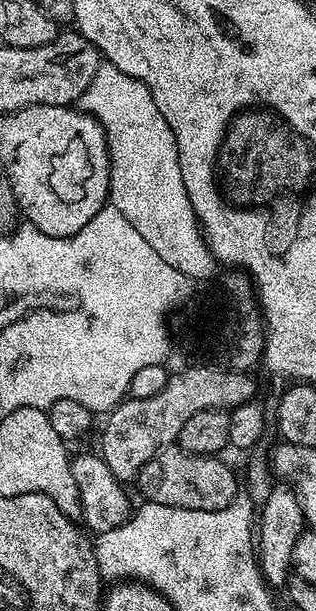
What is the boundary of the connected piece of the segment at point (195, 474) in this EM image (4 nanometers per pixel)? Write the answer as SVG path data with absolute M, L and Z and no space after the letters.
M178 444L167 446L165 450L156 452L156 456L152 456L152 460L138 470L136 485L142 489L146 502L185 510L223 510L239 497L240 478L220 459L212 454L191 452Z

